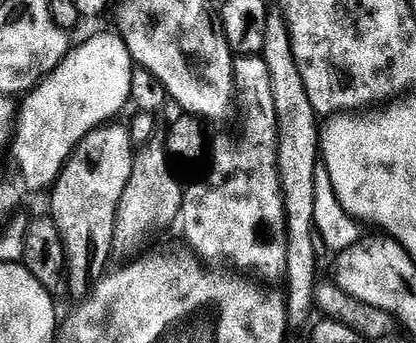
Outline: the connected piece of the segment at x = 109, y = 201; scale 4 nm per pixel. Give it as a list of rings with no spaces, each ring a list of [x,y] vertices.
[[[114,122],[96,128],[78,143],[62,173],[49,189],[48,215],[54,220],[63,243],[64,284],[66,288],[70,287],[74,302],[81,302],[90,295],[94,255],[114,239],[114,223],[118,221],[118,207],[132,178],[135,155],[136,145],[123,125],[121,128],[118,122]]]

